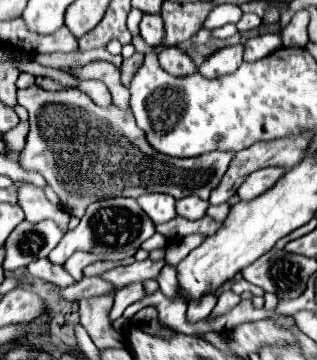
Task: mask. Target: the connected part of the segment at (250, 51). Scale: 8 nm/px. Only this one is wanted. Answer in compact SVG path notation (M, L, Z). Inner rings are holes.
M266 35L248 39L244 43L244 61L254 63L254 61L258 61L262 57L266 57Z

